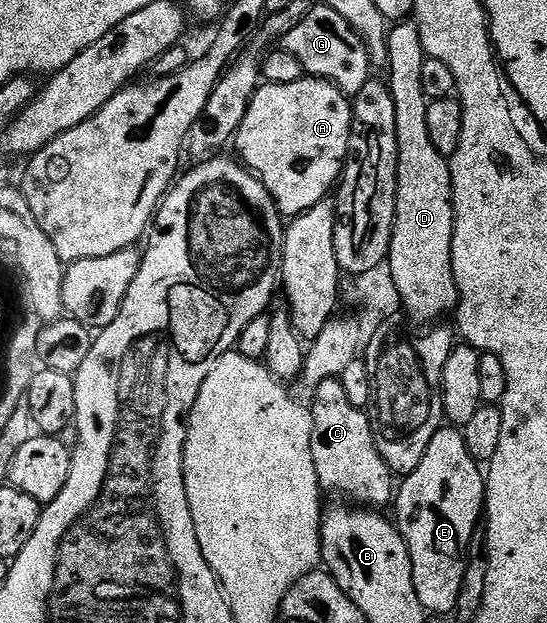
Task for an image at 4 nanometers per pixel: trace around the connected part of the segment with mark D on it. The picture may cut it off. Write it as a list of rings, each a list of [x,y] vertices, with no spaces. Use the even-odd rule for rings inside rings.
[[[400,21],[395,24],[388,32],[388,65],[386,68],[386,82],[390,93],[394,97],[394,125],[398,133],[398,169],[396,170],[396,216],[394,217],[394,229],[392,230],[392,240],[390,241],[390,249],[388,250],[388,258],[386,262],[393,273],[394,284],[397,285],[398,297],[400,298],[400,306],[406,312],[409,320],[417,319],[417,324],[432,325],[443,315],[451,316],[456,310],[456,306],[460,303],[460,290],[456,284],[454,277],[454,269],[452,268],[452,242],[454,241],[454,205],[452,204],[452,168],[449,160],[442,153],[438,153],[438,149],[434,149],[434,141],[430,141],[430,128],[426,126],[426,109],[428,108],[429,99],[426,93],[422,93],[422,65],[426,56],[422,49],[422,37],[418,33],[415,22]]]

